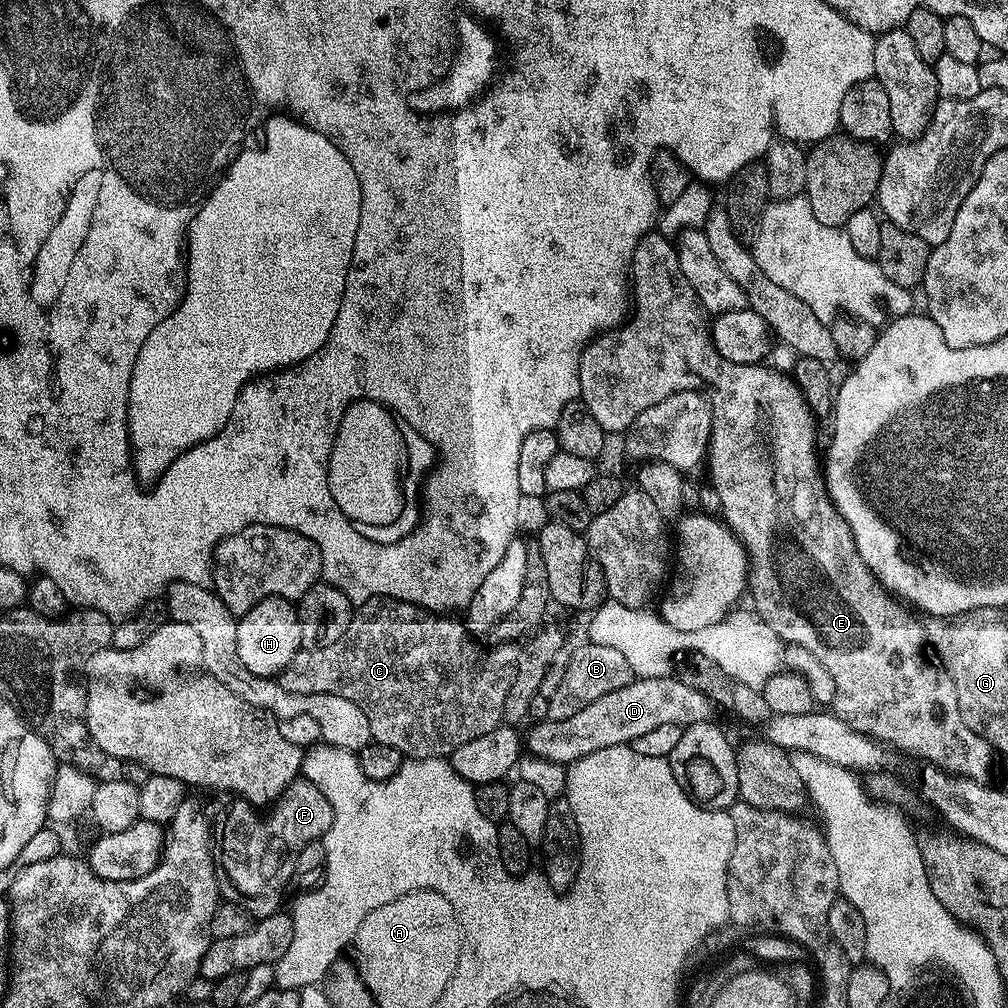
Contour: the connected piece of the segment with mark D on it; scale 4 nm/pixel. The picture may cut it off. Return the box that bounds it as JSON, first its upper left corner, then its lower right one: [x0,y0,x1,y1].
[526,675,714,766]

